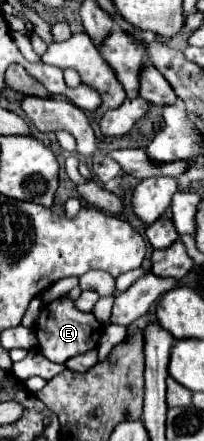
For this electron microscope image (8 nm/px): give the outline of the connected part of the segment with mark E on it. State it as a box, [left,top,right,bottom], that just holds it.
[35,298,101,364]

